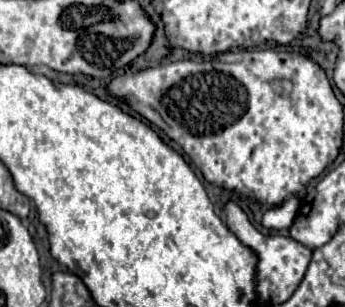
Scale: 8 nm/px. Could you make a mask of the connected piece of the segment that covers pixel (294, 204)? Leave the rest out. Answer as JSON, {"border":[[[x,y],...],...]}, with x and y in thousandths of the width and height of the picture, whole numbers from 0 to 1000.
{"border":[[[843,638],[838,651],[826,651],[814,671],[803,678],[780,678],[762,704],[762,736],[768,743],[797,743],[797,749],[826,749],[849,730],[855,717],[855,697],[870,681],[870,648]]]}

